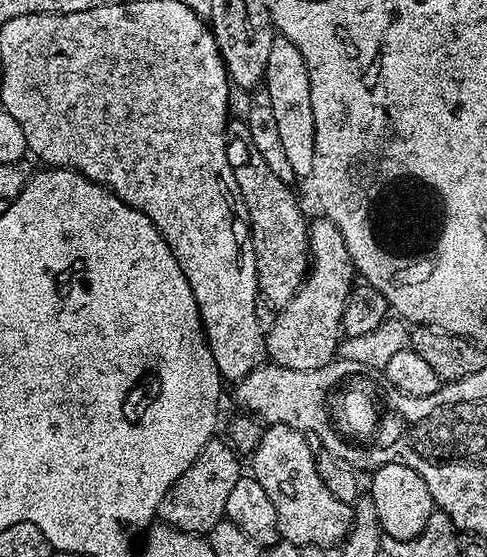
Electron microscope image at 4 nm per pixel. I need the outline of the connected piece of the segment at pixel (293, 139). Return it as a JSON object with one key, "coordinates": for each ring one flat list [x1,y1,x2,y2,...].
{"coordinates":[[280,34,274,35,271,42,263,91,271,98,275,122,279,125,279,138,287,149,287,162,291,162,294,177,312,177,315,166,315,114,311,110,311,82,299,46]]}

